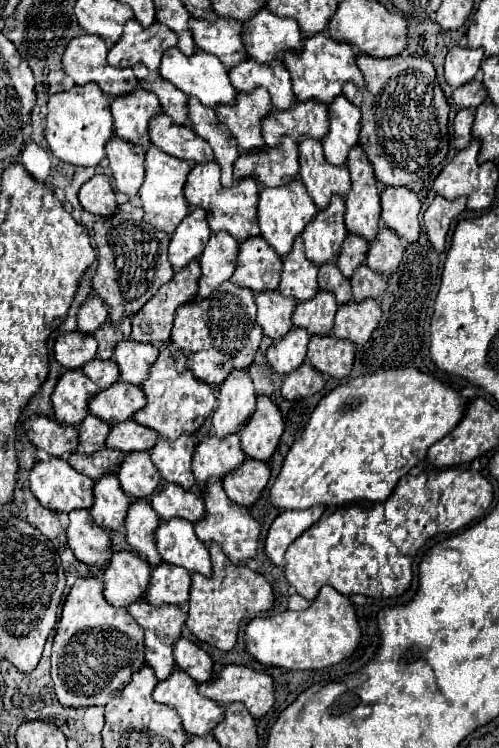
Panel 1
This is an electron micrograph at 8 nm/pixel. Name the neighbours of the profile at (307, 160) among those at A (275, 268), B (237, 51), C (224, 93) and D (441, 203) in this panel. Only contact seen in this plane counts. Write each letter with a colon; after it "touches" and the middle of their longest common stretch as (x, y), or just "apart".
A: apart
B: apart
C: apart
D: apart

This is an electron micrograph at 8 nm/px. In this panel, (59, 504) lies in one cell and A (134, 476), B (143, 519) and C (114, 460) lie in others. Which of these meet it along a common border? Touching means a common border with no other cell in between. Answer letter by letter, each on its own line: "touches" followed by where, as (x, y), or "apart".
A: apart
B: apart
C: touches (79, 470)

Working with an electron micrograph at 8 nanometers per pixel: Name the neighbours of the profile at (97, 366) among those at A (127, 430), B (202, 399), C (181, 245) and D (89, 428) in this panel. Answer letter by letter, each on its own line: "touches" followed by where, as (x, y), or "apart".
A: apart
B: apart
C: apart
D: apart

